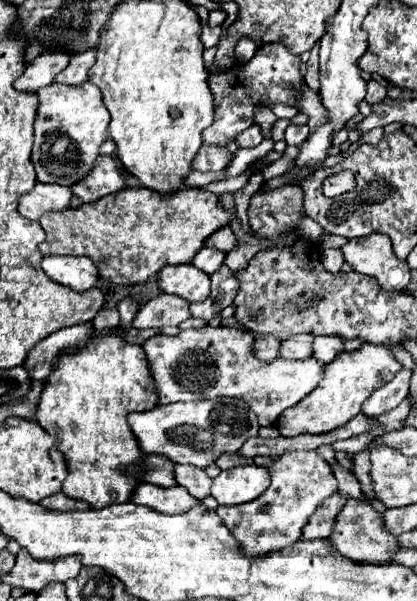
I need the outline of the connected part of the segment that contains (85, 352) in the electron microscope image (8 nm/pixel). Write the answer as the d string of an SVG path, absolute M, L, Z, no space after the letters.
M123 328L95 330L83 348L61 352L53 372L45 380L35 420L55 440L55 448L65 456L67 478L63 494L85 500L93 508L113 502L127 502L131 488L139 482L121 468L139 464L143 452L127 428L127 414L157 406L157 388L141 346L123 340Z

